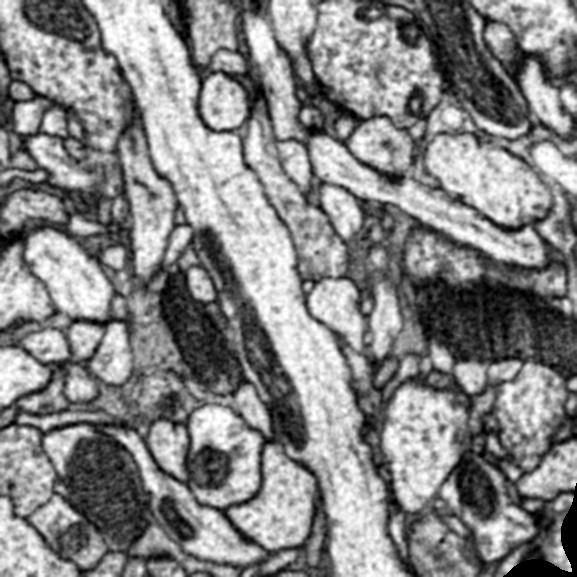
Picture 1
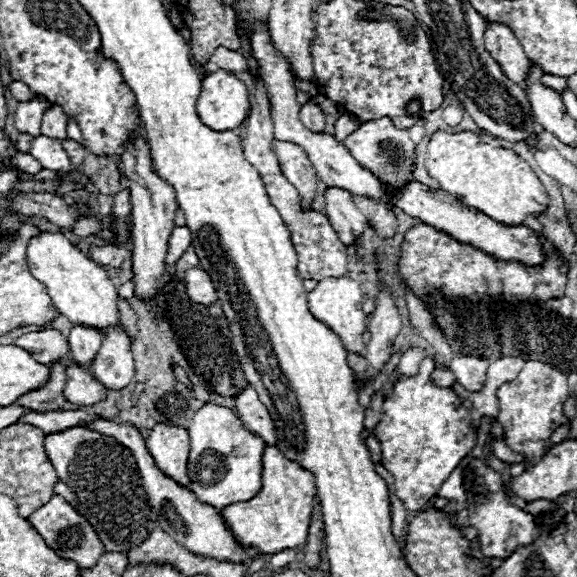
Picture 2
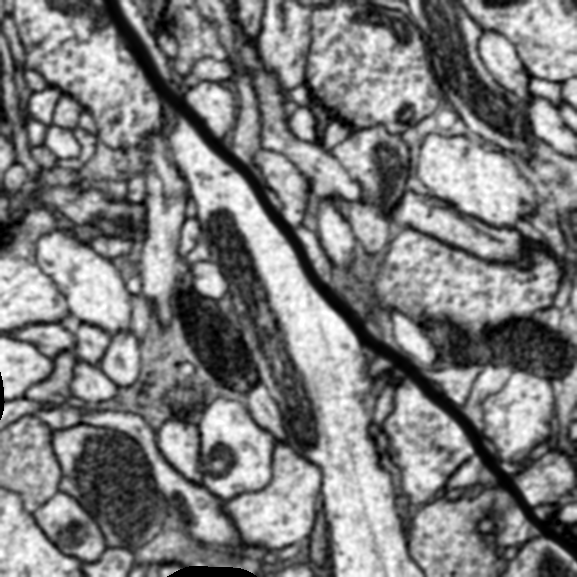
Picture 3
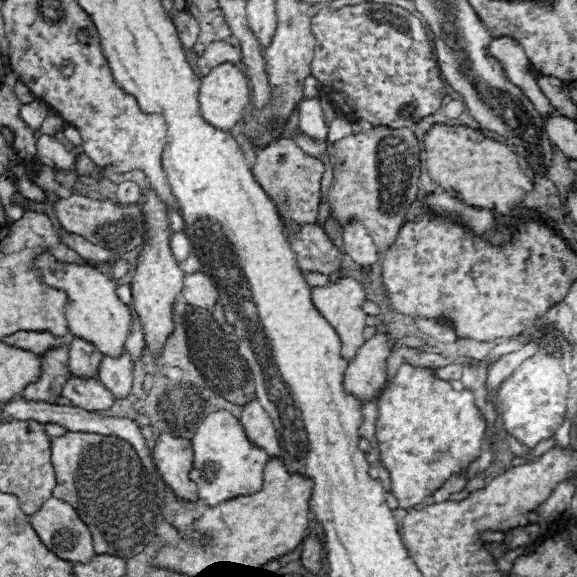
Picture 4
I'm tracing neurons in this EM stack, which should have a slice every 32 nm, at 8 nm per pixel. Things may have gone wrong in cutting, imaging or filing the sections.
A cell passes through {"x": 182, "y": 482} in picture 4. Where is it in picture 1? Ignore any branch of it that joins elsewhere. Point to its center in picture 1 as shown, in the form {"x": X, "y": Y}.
{"x": 169, "y": 443}

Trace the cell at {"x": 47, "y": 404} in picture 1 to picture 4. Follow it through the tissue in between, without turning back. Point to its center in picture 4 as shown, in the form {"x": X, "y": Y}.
{"x": 55, "y": 372}

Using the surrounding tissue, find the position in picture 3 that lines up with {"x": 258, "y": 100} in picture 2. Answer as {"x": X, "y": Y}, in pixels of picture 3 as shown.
{"x": 245, "y": 111}

